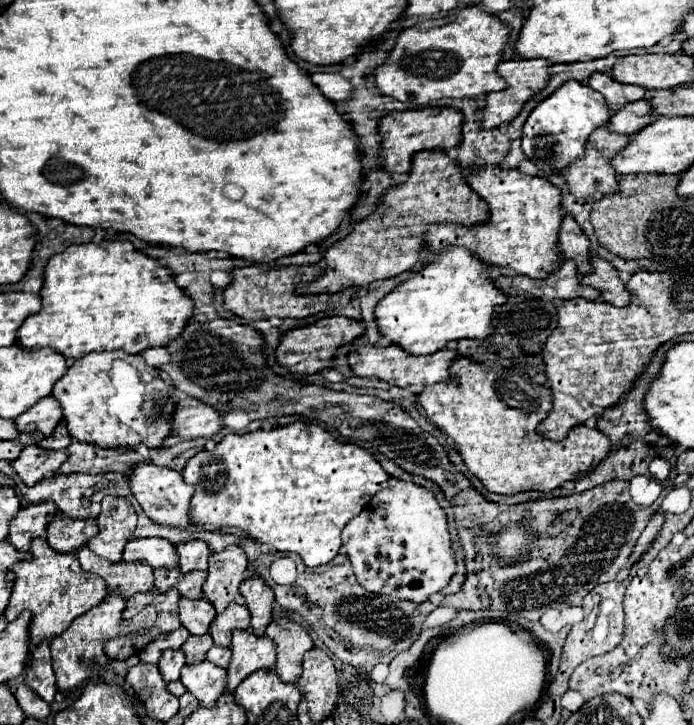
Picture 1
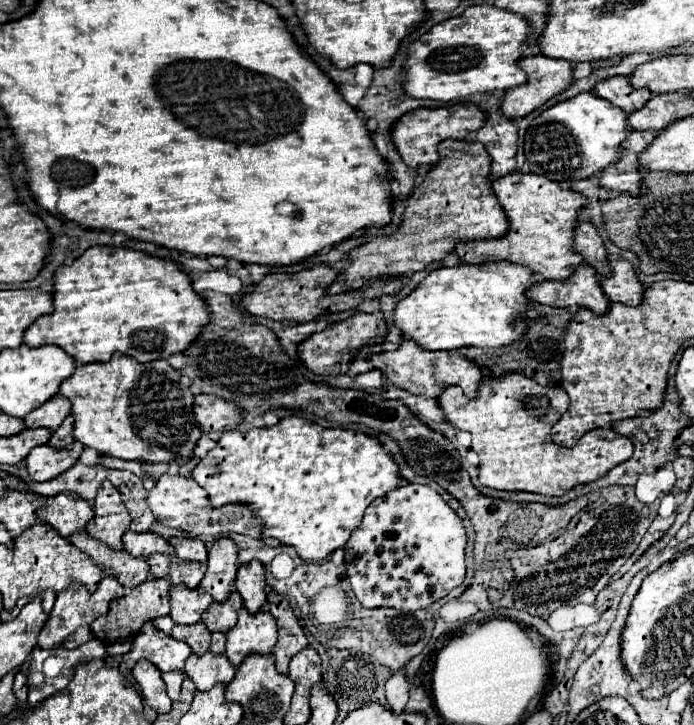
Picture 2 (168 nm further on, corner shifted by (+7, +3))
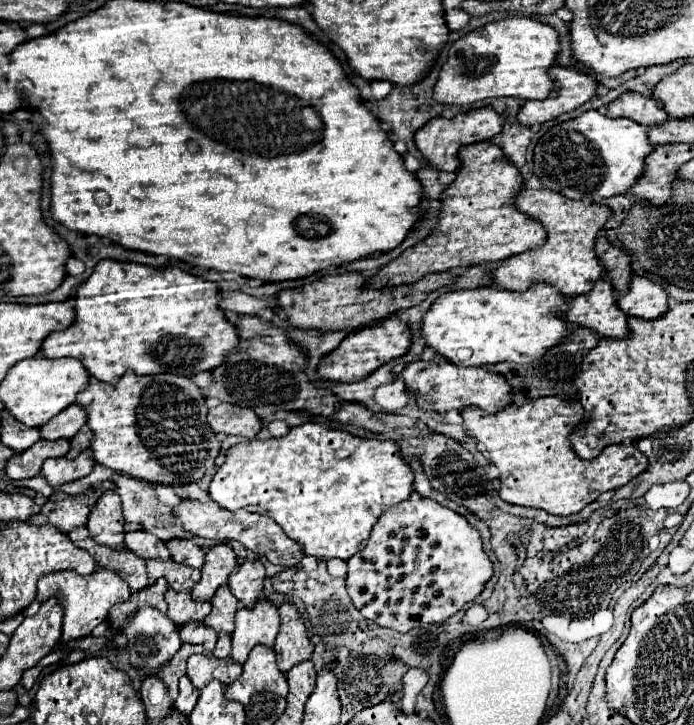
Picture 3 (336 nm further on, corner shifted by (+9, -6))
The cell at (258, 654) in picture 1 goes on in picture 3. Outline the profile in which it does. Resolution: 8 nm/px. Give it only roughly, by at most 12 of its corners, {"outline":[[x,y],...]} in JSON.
{"outline":[[261,599],[235,615],[231,659],[245,663],[255,645],[273,647],[277,607]]}

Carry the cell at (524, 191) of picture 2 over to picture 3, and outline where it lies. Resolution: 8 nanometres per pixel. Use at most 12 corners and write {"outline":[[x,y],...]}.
{"outline":[[521,189],[515,207],[547,241],[501,261],[501,289],[549,283],[567,297],[603,277],[605,205]]}

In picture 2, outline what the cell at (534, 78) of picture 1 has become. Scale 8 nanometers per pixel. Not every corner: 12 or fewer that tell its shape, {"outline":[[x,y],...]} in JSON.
{"outline":[[549,56],[521,60],[529,80],[501,108],[521,120],[573,84],[573,64]]}

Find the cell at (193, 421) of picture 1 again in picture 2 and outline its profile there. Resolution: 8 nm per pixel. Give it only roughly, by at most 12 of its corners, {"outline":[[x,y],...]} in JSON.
{"outline":[[195,396],[201,430],[241,424],[241,408],[221,396]]}

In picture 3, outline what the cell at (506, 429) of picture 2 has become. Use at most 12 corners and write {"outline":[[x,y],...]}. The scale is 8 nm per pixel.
{"outline":[[577,401],[461,411],[499,497],[581,511],[647,469],[631,443],[579,459]]}

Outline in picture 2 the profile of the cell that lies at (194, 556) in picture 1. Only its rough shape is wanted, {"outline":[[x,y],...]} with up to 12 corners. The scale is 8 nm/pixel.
{"outline":[[175,538],[175,554],[183,560],[207,560],[199,538]]}

